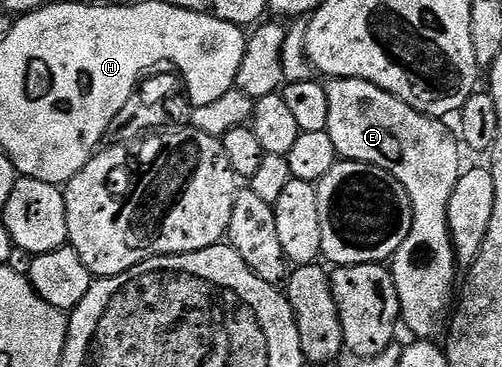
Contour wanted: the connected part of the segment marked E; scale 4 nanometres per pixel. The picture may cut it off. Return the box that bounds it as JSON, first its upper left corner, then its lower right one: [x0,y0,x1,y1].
[326,78,460,340]

